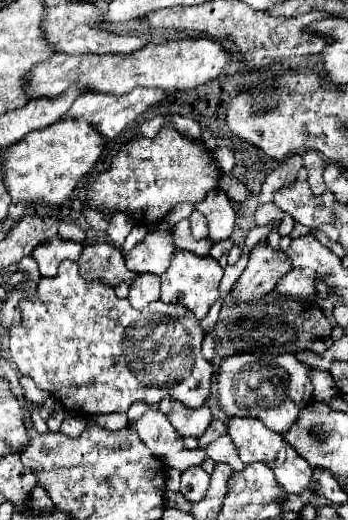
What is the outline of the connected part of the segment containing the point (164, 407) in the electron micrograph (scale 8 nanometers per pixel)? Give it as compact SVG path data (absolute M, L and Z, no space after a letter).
M163 399L159 403L159 409L161 413L169 415L171 425L177 429L181 437L201 437L213 419L209 407L187 409L185 405L179 405L179 401L171 399Z

